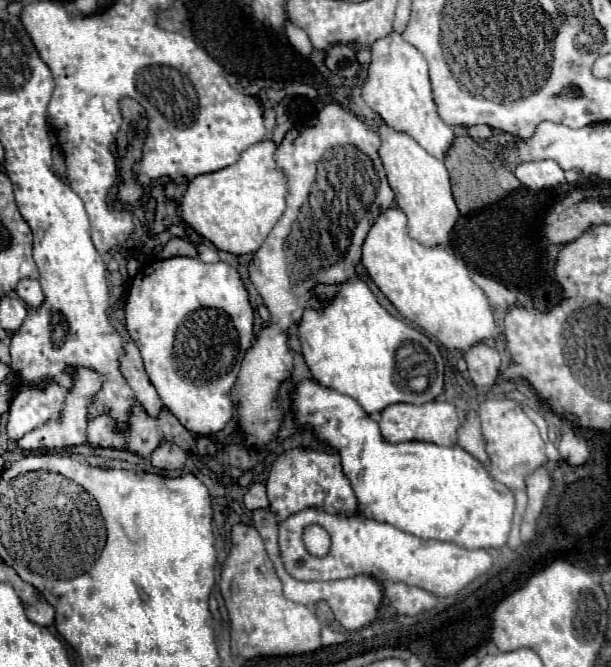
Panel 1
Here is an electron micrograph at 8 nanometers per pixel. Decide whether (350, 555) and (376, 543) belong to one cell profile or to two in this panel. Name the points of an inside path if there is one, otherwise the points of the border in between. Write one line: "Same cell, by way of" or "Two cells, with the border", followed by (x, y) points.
Same cell, by way of (366, 559)

